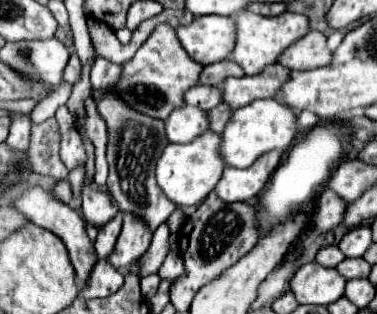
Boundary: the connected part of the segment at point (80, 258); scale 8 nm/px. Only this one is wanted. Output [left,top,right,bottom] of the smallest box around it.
[16,187,98,285]

